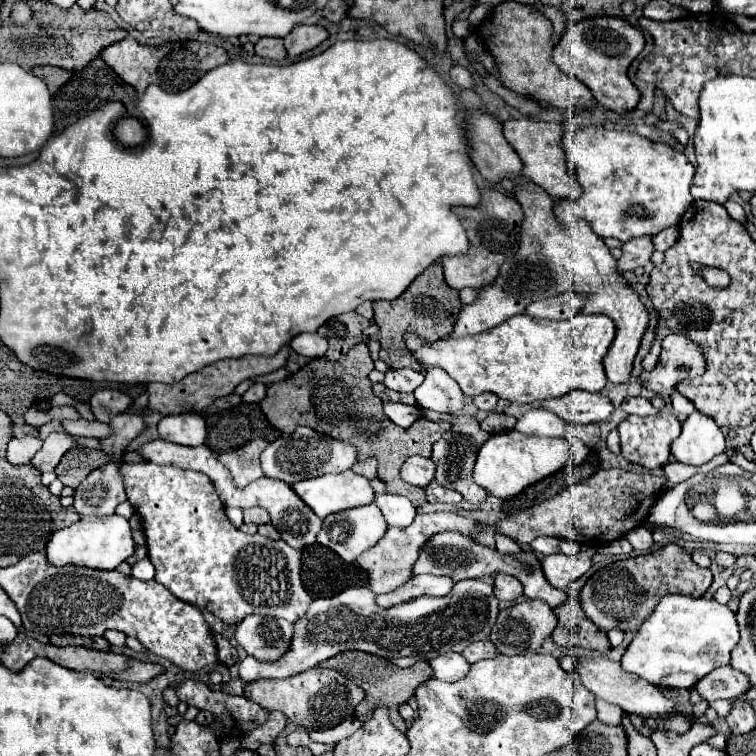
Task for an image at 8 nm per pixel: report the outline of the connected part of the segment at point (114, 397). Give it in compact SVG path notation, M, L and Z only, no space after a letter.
M102 389L102 391L96 391L90 399L90 407L92 407L92 413L96 415L98 421L102 423L108 423L114 415L126 411L130 407L132 399L120 391L112 391L112 389Z

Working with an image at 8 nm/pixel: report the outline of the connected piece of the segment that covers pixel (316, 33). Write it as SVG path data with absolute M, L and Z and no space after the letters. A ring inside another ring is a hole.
M300 25L294 27L288 37L284 37L284 45L288 51L288 57L298 57L314 47L318 47L328 37L328 31L320 25Z

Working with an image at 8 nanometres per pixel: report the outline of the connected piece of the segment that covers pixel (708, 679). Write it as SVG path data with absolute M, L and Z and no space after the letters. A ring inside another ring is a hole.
M730 665L718 667L716 671L708 673L704 679L700 679L696 683L696 691L708 703L718 701L718 699L738 699L750 687L752 687L752 683L748 683L748 677Z

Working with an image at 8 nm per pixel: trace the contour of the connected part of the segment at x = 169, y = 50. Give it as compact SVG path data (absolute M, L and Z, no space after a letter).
M126 37L110 47L104 49L104 61L110 65L124 83L132 85L138 93L144 93L148 85L158 85L160 89L168 93L186 91L192 87L200 77L204 77L210 69L224 65L228 61L226 49L212 45L212 43L200 43L200 41L166 41L160 45L140 45L134 37Z

